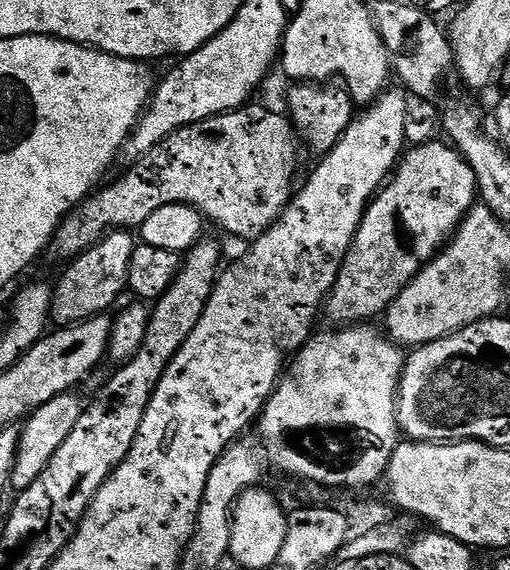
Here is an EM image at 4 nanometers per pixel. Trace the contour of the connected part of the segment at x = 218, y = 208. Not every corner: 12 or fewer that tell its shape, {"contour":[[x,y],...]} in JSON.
{"contour":[[249,103],[174,131],[64,216],[81,257],[158,207],[251,243],[294,196],[301,142]]}

